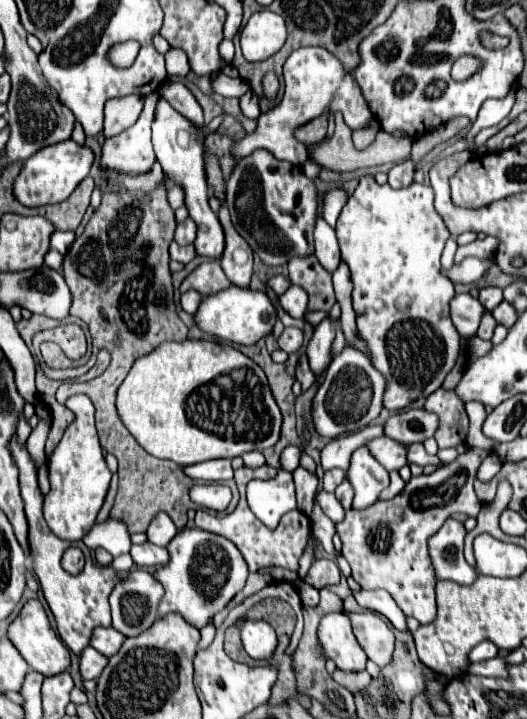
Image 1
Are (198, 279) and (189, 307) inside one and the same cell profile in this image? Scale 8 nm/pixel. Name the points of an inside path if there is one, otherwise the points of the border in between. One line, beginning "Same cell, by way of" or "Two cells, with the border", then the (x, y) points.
Two cells, with the border (182, 294), (186, 293), (186, 291), (194, 290), (198, 291), (200, 295), (203, 295), (203, 298)

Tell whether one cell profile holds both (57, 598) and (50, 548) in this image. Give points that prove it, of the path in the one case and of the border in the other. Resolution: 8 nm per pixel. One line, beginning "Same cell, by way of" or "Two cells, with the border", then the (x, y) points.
Same cell, by way of (44, 574)

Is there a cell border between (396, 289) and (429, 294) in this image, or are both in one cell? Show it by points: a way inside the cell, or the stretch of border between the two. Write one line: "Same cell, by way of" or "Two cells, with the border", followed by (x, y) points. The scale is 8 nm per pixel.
Same cell, by way of (413, 289)

